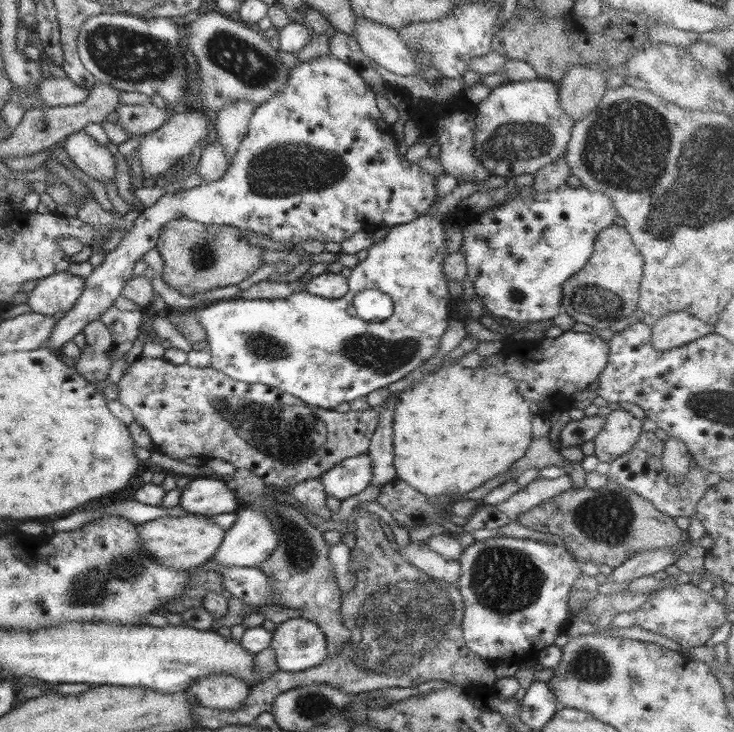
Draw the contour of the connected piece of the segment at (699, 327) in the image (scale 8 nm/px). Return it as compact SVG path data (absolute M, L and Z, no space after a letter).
M669 312L657 319L651 328L651 341L656 350L667 351L706 336L714 329L689 312Z

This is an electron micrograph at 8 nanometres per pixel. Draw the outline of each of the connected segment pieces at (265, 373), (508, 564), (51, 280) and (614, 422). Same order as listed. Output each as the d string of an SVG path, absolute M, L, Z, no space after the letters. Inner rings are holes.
M429 209L418 219L412 220L411 223L397 224L390 227L390 231L378 243L372 243L368 248L368 256L352 269L351 275L348 278L349 291L337 299L325 299L321 296L310 294L308 291L300 291L293 293L285 300L244 300L236 298L228 301L218 301L215 303L206 304L201 307L190 309L198 322L205 328L207 332L207 340L209 342L207 351L211 354L211 367L218 372L224 373L228 378L247 384L262 384L269 387L279 389L286 392L288 395L294 396L299 401L303 401L309 406L320 408L323 410L334 410L340 404L350 403L355 399L362 399L371 392L380 388L386 388L398 380L404 379L411 372L426 364L440 348L442 335L448 330L449 322L451 321L451 303L454 298L448 291L447 276L444 274L444 261L449 255L446 251L446 239L444 239L444 227L447 225L446 220L440 220L432 209ZM366 289L376 289L384 294L387 294L393 302L393 313L391 318L387 318L382 322L366 322L356 316L352 311L352 300L358 292Z
M491 537L482 539L481 541L476 540L475 543L470 545L466 550L461 552L459 556L459 563L462 569L462 579L458 582L458 587L461 590L461 595L464 601L464 616L463 616L463 637L467 647L477 654L480 659L484 659L486 662L503 661L504 664L522 666L526 661L537 654L546 646L552 646L555 638L564 633L566 629L566 623L568 618L572 616L568 608L569 594L571 593L572 583L576 580L576 577L581 573L580 565L564 547L558 547L551 543L544 541L537 541L532 539L519 539L512 537Z
M67 270L44 277L28 293L28 304L34 313L52 316L56 312L68 312L81 298L85 279Z
M624 409L606 416L606 424L594 437L594 455L604 462L614 462L626 454L643 432L643 422Z

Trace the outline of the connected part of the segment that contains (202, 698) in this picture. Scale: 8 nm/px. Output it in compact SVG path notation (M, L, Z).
M219 674L192 682L189 692L206 708L234 711L240 710L245 705L250 689L241 678Z

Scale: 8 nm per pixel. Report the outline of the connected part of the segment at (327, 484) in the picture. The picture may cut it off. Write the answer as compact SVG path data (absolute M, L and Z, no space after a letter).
M366 453L342 460L320 480L330 501L337 504L368 488L373 479L372 458Z

